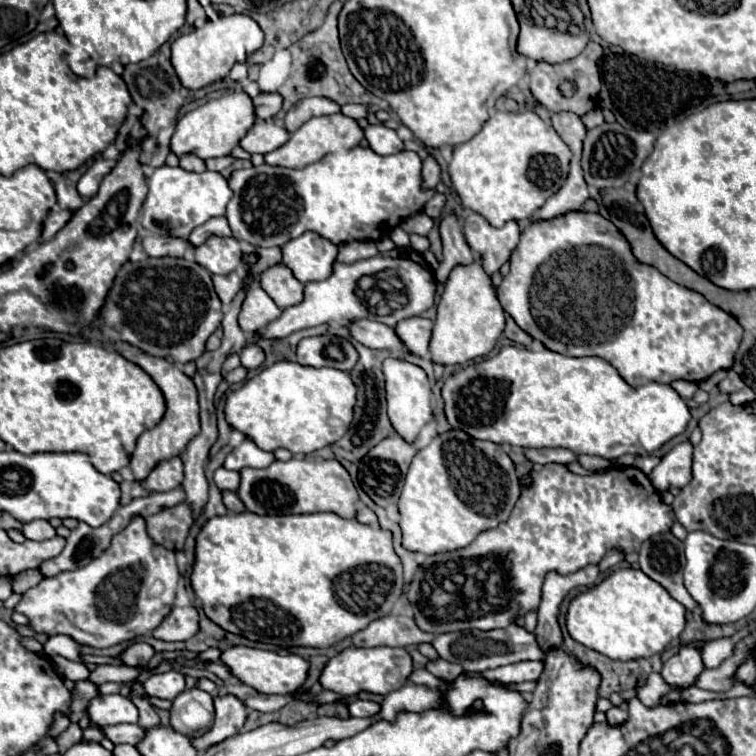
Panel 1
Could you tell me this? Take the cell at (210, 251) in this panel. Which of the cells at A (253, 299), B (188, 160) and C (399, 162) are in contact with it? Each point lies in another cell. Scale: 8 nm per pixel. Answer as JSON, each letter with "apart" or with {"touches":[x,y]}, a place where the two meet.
{"A":"apart","B":"apart","C":{"touches":[236,238]}}

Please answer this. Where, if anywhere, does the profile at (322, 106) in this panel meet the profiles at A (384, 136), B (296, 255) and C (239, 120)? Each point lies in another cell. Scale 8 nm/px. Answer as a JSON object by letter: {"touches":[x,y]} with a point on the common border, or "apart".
{"A":"apart","B":"apart","C":"apart"}

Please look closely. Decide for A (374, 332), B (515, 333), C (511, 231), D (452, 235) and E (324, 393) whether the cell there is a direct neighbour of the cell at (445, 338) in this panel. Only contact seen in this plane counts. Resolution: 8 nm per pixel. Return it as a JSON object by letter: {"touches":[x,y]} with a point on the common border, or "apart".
{"A":"apart","B":{"touches":[504,326]},"C":{"touches":[482,264]},"D":{"touches":[457,265]},"E":"apart"}

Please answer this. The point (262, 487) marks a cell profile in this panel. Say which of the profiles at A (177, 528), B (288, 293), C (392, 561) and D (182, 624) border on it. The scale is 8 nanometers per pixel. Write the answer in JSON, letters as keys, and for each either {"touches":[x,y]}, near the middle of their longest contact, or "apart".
{"A":"apart","B":"apart","C":{"touches":[300,513]},"D":"apart"}

